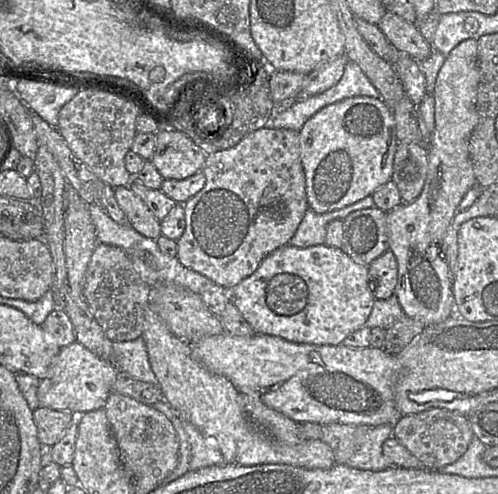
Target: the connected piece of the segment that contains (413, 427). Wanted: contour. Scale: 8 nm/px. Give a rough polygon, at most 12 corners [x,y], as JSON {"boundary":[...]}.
{"boundary":[[441,408],[403,415],[393,435],[431,470],[474,437],[468,417]]}

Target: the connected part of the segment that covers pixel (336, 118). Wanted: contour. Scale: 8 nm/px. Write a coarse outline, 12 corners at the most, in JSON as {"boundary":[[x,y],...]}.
{"boundary":[[357,96],[299,131],[319,214],[392,178],[392,109]]}

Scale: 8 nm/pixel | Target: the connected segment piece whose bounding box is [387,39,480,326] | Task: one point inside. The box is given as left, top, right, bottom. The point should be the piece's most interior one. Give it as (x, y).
(424, 288)

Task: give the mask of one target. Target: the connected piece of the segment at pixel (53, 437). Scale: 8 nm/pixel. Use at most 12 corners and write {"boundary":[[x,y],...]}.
{"boundary":[[32,411],[43,447],[57,443],[76,418],[71,412]]}

